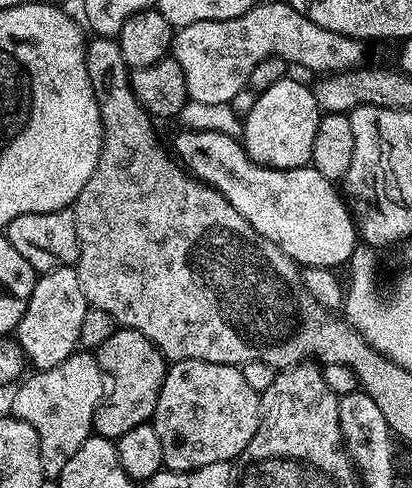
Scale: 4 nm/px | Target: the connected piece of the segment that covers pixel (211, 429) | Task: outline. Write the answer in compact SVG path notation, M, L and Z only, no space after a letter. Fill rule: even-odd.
M178 360L165 371L164 385L158 394L151 424L162 442L162 462L169 472L189 472L214 462L232 462L243 457L250 438L258 430L260 421L260 393L250 390L246 378L235 364L202 362L201 360Z

